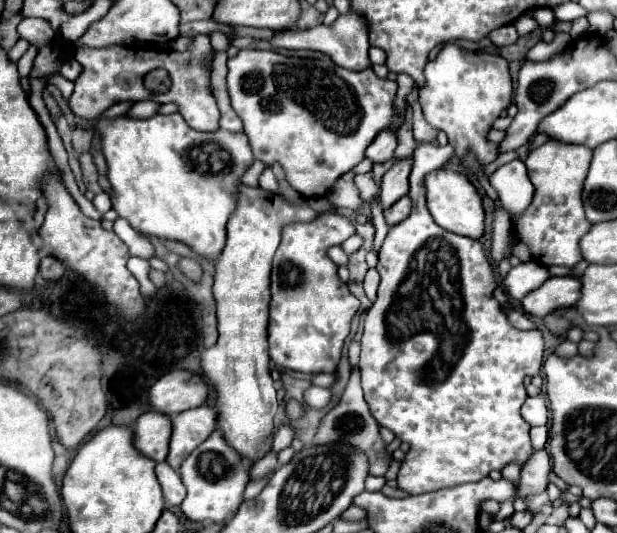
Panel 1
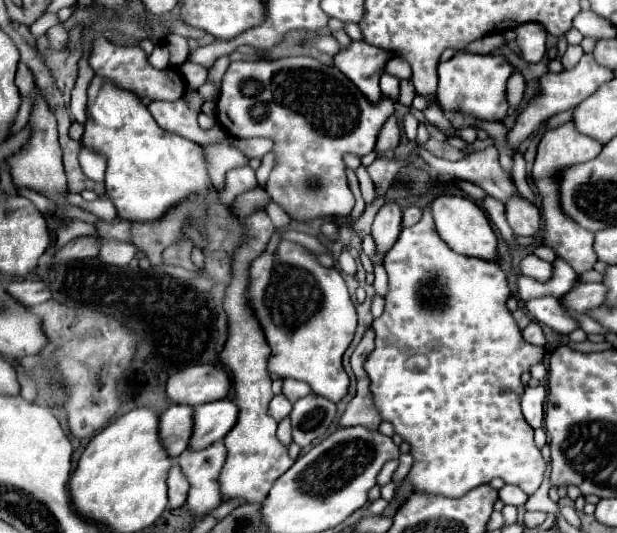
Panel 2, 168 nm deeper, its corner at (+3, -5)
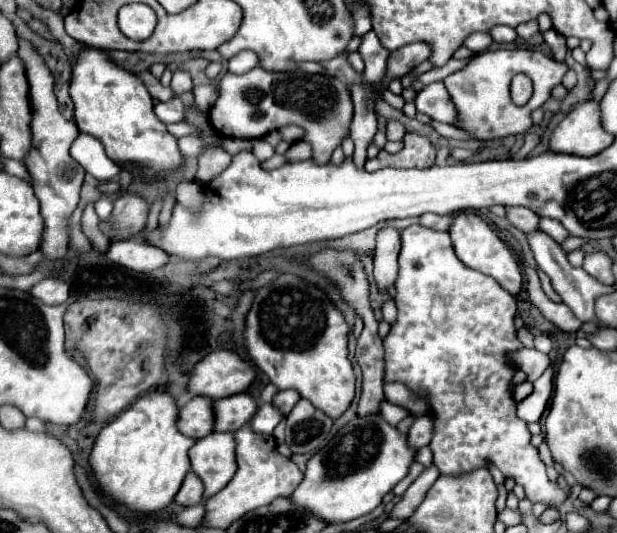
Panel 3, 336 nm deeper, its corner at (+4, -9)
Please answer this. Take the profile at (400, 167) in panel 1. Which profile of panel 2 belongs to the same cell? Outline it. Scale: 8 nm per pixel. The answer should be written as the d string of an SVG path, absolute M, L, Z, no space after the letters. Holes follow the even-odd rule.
M387 203L381 207L371 227L371 235L379 257L383 257L395 245L399 233L401 233L401 209L395 203Z

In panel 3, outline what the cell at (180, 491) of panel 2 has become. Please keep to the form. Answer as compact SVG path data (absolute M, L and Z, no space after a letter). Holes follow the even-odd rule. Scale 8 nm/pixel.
M188 473L188 475L184 477L184 481L182 481L182 485L180 485L174 501L176 501L178 505L184 505L184 507L188 507L188 505L198 505L198 503L200 503L200 497L202 497L202 491L204 491L202 481L200 481L194 473Z

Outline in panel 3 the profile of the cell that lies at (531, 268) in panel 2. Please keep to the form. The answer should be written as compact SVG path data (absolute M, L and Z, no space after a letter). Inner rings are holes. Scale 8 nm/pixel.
M538 269L538 277L540 279L540 283L542 283L542 289L544 290L544 293L546 293L546 295L552 299L552 301L556 303L562 302L560 295L558 295L552 287L550 277L548 277L544 271L540 271L540 269Z

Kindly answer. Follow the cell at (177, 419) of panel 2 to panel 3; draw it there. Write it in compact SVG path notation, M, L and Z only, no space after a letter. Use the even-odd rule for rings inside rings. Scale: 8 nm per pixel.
M194 397L178 411L178 431L186 437L200 439L212 433L212 399L208 397Z

